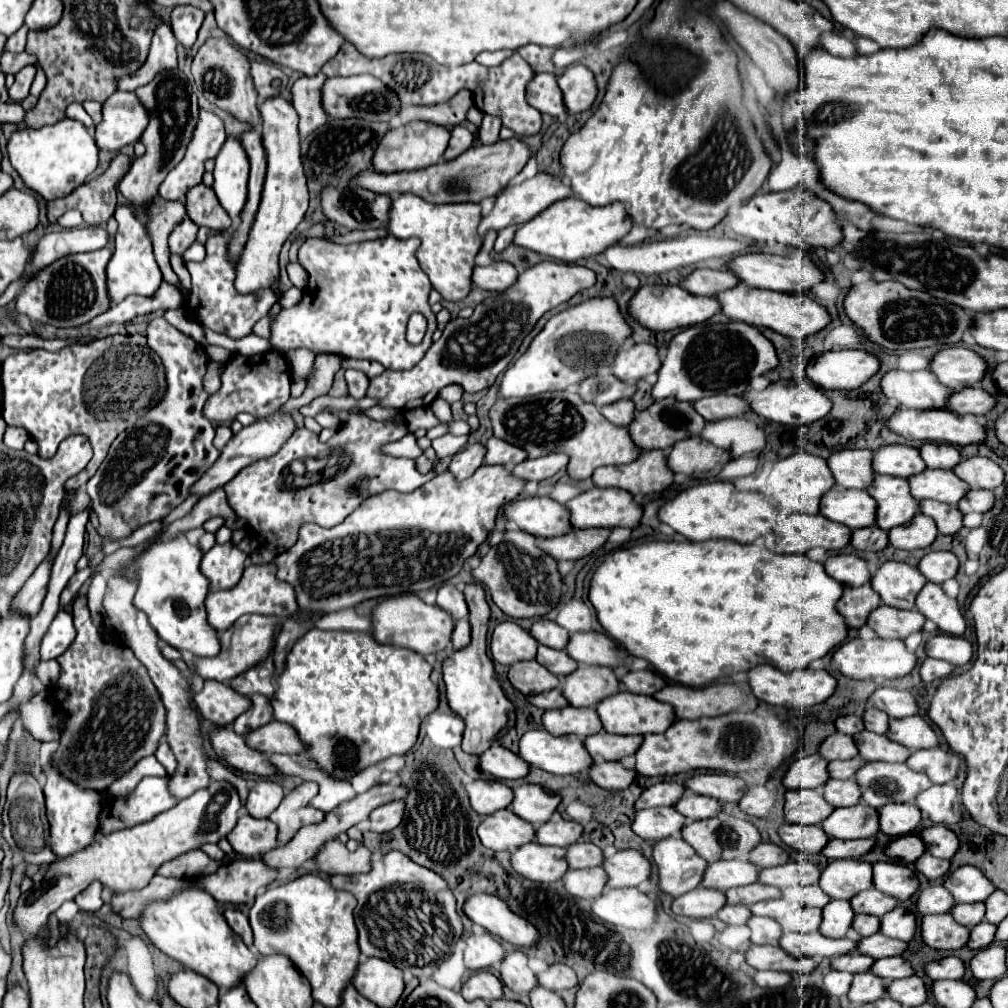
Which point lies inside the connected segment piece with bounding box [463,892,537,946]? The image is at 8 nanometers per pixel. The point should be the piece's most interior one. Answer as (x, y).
(487, 910)

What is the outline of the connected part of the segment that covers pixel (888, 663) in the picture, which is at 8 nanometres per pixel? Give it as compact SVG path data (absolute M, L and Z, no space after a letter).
M853 638L853 640L841 644L835 650L831 660L839 668L839 672L845 674L847 678L853 678L853 680L865 680L865 678L885 680L885 678L907 676L913 670L917 658L915 658L915 654L907 652L907 648L901 640L883 640L883 638L861 640L861 638Z

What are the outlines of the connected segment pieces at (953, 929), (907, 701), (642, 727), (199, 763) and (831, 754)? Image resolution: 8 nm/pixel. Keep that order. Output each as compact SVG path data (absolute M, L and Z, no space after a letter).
M935 914L923 916L921 924L921 938L927 946L937 950L959 950L967 942L969 928L957 924L951 914Z
M881 686L877 688L871 696L869 696L869 702L887 712L891 718L905 718L905 716L913 716L917 714L917 704L915 704L915 698L911 692L907 690L895 690L895 688L887 688L887 686Z
M619 690L603 698L595 710L601 718L603 730L611 734L651 734L651 732L655 734L655 732L665 732L667 726L675 722L675 714L671 712L669 704L653 700L653 696L637 696L625 690Z
M117 572L111 574L107 582L109 582L109 592L103 598L107 622L121 632L123 644L129 646L133 650L133 654L143 662L143 666L147 668L153 684L157 686L157 690L161 694L161 700L165 704L165 710L167 710L167 734L165 736L167 736L171 750L175 752L175 756L179 760L177 774L173 774L169 778L169 782L171 782L171 792L175 792L175 796L179 800L183 800L183 798L191 796L193 792L197 792L199 788L205 788L211 782L205 772L205 750L203 750L203 740L199 736L197 714L191 710L187 680L181 676L181 672L175 668L175 664L169 662L161 654L161 650L157 646L159 636L155 636L155 630L147 624L147 616L143 616L143 612L137 612L137 608L131 604L133 596L135 596L135 582L123 580L123 576L119 576Z
M835 732L819 744L819 754L829 762L831 760L851 760L857 756L857 748L851 736Z

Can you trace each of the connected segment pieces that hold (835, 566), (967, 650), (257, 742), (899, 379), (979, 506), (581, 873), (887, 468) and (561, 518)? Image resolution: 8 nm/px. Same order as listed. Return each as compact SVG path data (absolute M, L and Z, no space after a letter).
M833 554L825 560L827 574L845 586L863 586L869 582L871 574L863 558L855 554Z
M933 634L925 644L925 654L931 658L941 658L953 666L961 666L971 660L973 646L969 640L951 634Z
M271 720L265 726L247 732L245 742L249 748L255 748L263 754L299 754L303 752L303 742L295 736L295 730L289 724Z
M889 370L881 378L881 390L887 398L915 410L943 408L949 396L949 390L939 384L929 370Z
M969 490L963 500L959 500L959 510L963 514L967 512L987 512L993 504L993 492L991 490Z
M601 866L569 870L569 872L565 872L565 876L561 880L563 880L563 886L567 888L567 892L571 892L571 896L589 900L589 904L591 904L591 900L595 899L595 896L599 896L599 892L603 892L605 882L607 882Z
M887 444L873 452L873 470L875 474L889 474L907 478L925 470L925 464L917 448L905 444Z
M551 498L515 500L503 508L503 514L523 532L541 538L561 536L571 528L571 524L567 524L567 508Z

